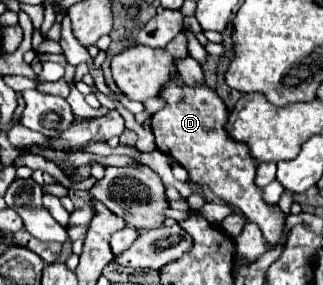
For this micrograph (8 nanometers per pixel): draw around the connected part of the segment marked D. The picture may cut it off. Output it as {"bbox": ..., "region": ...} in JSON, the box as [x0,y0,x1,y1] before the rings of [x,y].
{"bbox":[153,82,285,250],"region":[[[169,82],[161,96],[167,98],[167,106],[153,114],[157,150],[173,156],[189,172],[189,178],[195,184],[209,186],[217,198],[239,208],[249,222],[255,222],[261,228],[267,250],[275,250],[285,234],[285,214],[277,204],[267,204],[263,200],[263,188],[255,184],[257,162],[247,154],[247,146],[227,138],[225,124],[229,110],[223,100],[207,84],[193,88]]]}

